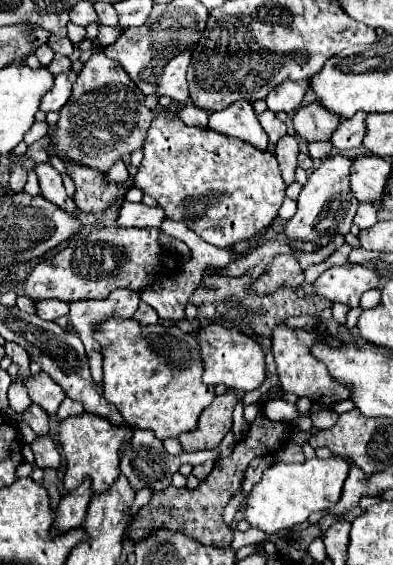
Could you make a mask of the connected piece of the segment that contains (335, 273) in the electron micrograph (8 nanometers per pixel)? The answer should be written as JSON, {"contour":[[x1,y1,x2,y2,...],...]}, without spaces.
{"contour":[[353,263,331,267,315,281,315,293,331,303,341,301,349,307,359,307,361,295,373,287,377,287,377,271]]}

